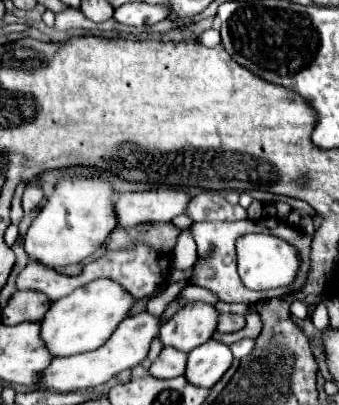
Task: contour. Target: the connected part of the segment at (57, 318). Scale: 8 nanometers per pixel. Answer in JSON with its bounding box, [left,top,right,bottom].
[40,279,132,357]

